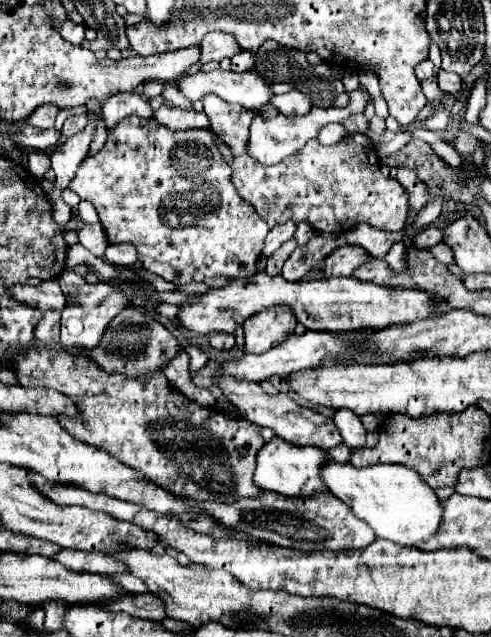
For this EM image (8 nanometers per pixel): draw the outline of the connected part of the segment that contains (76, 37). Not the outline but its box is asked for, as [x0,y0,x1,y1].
[57,19,85,45]

